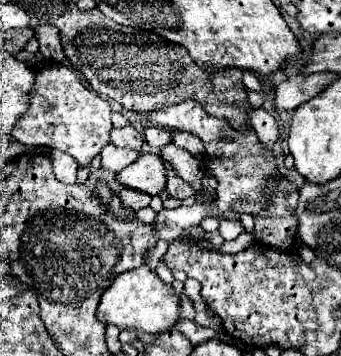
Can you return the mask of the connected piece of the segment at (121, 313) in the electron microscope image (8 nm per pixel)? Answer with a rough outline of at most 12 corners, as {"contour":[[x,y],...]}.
{"contour":[[154,270],[124,272],[98,318],[148,334],[180,320],[180,296]]}

